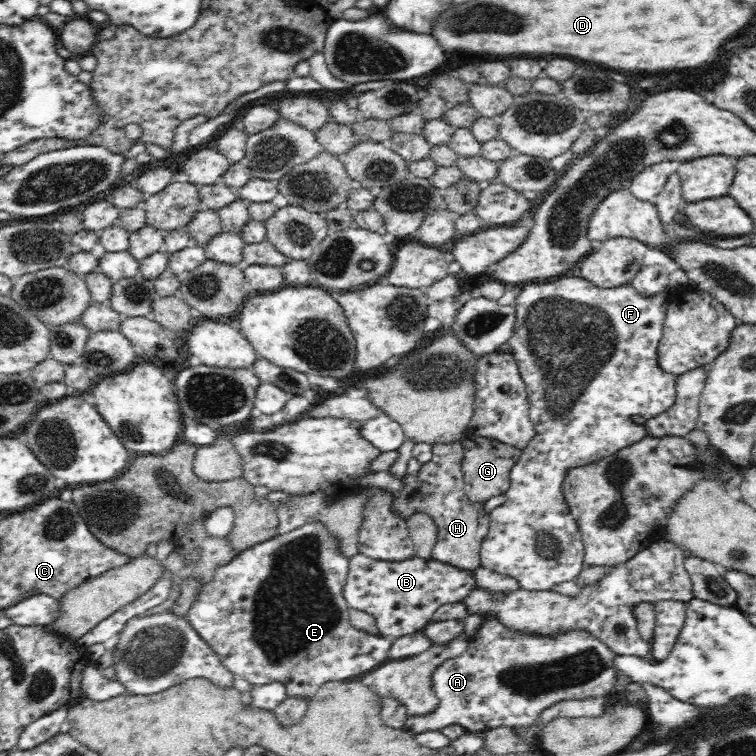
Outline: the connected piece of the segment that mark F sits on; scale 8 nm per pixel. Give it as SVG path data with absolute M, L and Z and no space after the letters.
M564 274L558 280L527 282L521 289L514 303L516 326L507 341L510 344L509 350L517 362L519 373L526 385L530 403L529 415L531 416L532 423L534 423L535 434L526 448L522 449L521 458L517 459L509 473L509 488L504 492L507 496L506 502L501 507L490 511L490 528L488 528L488 534L486 534L486 538L482 540L481 544L481 566L494 573L514 578L520 584L520 588L527 591L550 590L554 586L575 581L580 575L580 572L585 567L584 541L582 541L578 523L571 516L569 507L566 505L566 499L564 499L562 488L564 478L566 478L570 468L586 466L591 464L591 462L607 458L618 452L618 450L623 450L626 446L634 446L634 443L638 443L642 438L646 438L646 427L642 423L636 423L633 417L656 418L658 414L666 412L674 404L677 375L664 372L660 368L657 355L657 348L662 338L666 318L667 297L670 290L671 288L668 286L653 297L646 297L638 293L638 290L632 285L616 286L616 288L598 288L585 278L574 277L570 274Z

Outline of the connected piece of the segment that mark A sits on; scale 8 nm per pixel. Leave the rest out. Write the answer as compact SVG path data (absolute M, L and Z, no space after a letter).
M496 615L484 617L476 634L469 638L467 649L433 670L431 686L439 700L436 709L427 716L408 717L404 731L416 736L424 731L440 731L448 725L460 725L468 733L484 733L498 727L531 727L540 721L544 710L561 700L608 696L618 682L614 657L614 651L606 643L586 630L534 635L508 629Z

